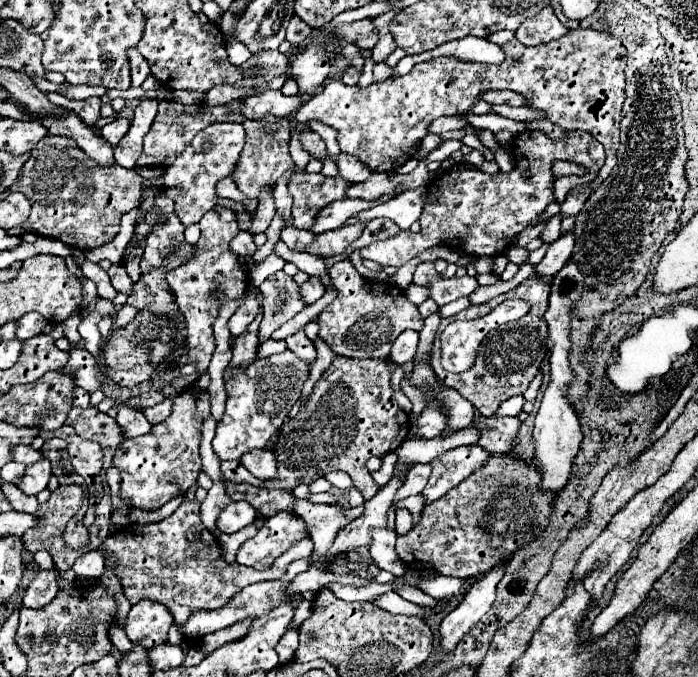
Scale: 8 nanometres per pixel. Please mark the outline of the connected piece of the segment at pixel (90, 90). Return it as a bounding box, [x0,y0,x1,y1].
[66,85,106,99]

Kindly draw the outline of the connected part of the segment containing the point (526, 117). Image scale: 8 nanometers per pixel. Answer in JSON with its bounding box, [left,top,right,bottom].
[492,105,546,121]

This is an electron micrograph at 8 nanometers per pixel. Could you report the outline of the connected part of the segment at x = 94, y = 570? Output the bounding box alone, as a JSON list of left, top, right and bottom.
[72,551,104,579]

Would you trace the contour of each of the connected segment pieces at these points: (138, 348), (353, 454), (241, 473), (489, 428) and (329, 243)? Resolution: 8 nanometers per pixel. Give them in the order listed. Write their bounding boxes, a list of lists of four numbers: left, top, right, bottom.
[[104,309,174,387],[272,357,410,501],[222,461,260,487],[476,417,520,453],[306,223,366,257]]

